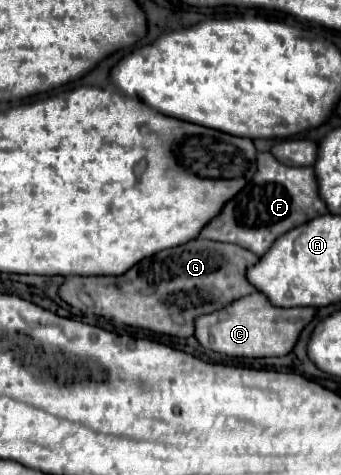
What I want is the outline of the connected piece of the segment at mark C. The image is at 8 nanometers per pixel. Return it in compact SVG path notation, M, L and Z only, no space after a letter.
M255 292L239 302L233 302L227 310L217 310L215 314L205 314L199 318L195 336L205 348L227 356L287 356L295 348L303 328L313 320L315 312L315 308L279 308L277 318L277 306L273 306L265 294Z

